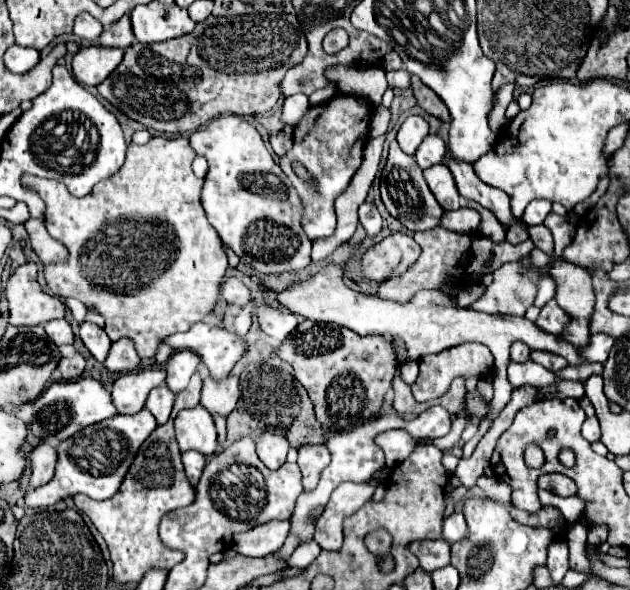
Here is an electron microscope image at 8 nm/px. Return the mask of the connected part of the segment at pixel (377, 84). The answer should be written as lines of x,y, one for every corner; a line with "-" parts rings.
332,66
326,70
326,76
336,82
336,88
342,94
368,96
376,106
382,100
384,90
388,88
382,68
370,66

